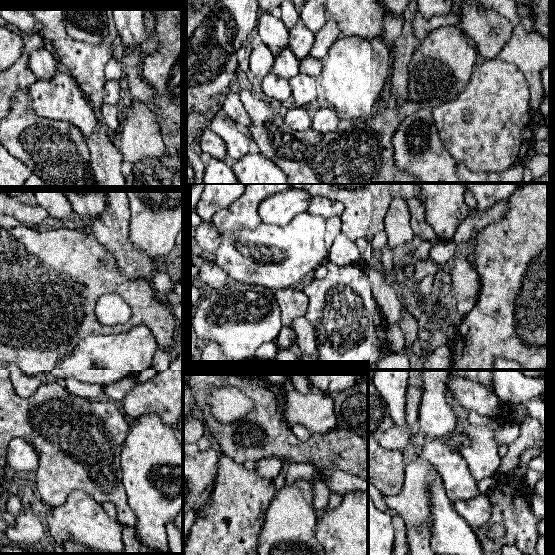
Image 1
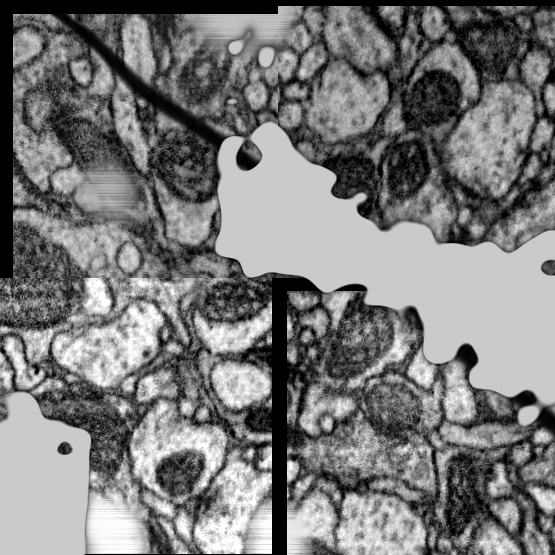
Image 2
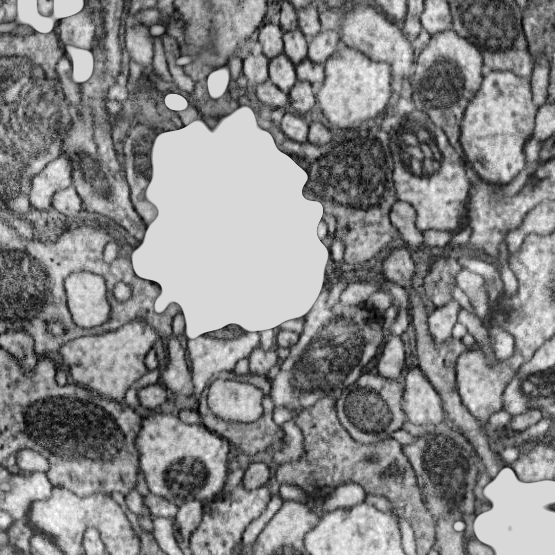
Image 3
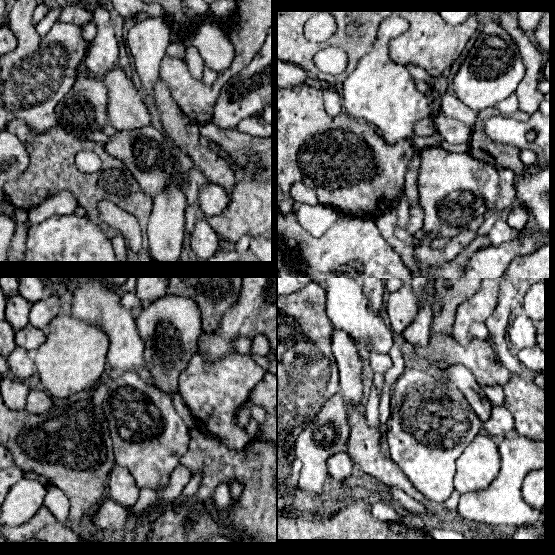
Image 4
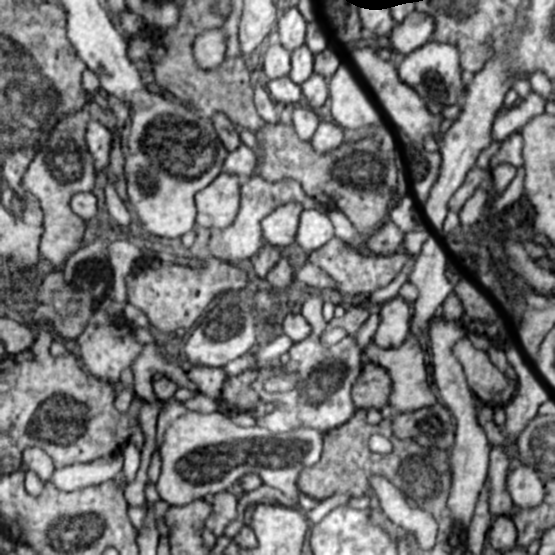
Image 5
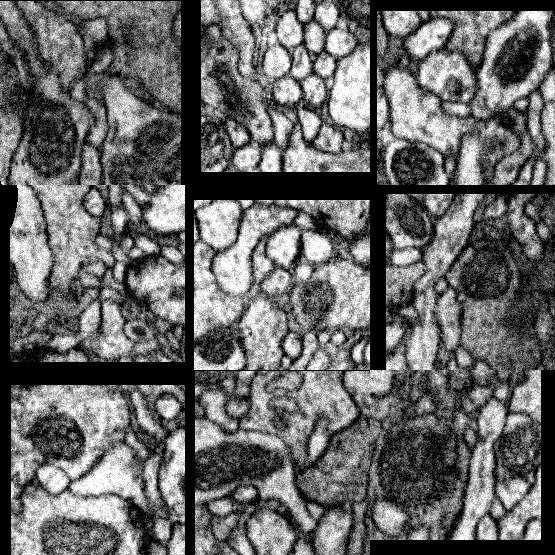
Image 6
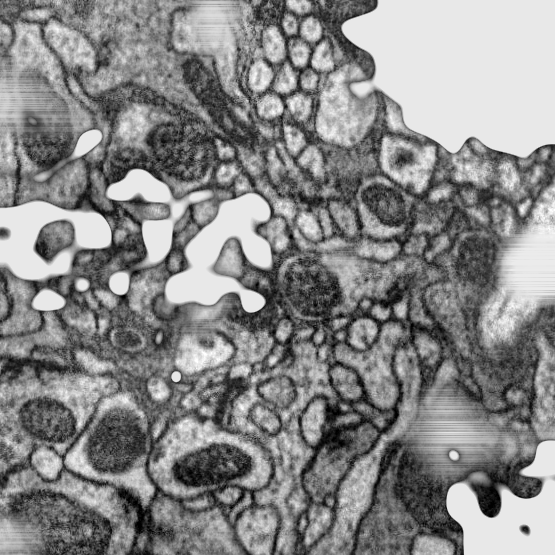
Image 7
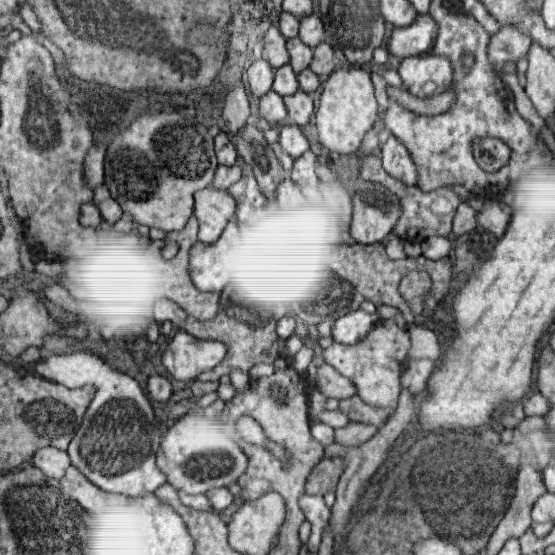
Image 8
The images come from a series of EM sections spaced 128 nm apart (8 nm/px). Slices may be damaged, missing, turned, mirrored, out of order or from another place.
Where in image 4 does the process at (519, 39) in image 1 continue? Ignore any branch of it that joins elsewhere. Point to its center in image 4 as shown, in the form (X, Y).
(261, 347)

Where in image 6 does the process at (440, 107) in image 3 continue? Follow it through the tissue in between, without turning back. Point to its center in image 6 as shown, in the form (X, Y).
(448, 73)

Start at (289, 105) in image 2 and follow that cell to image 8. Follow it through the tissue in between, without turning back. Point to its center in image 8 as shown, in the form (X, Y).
(300, 106)

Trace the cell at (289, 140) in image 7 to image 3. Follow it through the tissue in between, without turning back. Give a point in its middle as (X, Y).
(295, 126)

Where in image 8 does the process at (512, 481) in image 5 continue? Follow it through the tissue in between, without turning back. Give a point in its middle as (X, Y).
(551, 506)

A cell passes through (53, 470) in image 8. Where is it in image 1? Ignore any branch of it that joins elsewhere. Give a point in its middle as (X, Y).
(22, 457)

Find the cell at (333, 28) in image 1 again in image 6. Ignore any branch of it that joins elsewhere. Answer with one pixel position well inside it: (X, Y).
(338, 42)

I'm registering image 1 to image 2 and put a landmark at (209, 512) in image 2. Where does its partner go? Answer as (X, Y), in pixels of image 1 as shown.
(206, 525)

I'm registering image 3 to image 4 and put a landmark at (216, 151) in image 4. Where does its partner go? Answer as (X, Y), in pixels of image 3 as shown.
(500, 445)

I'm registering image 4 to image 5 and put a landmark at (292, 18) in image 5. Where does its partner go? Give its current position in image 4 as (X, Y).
(539, 292)

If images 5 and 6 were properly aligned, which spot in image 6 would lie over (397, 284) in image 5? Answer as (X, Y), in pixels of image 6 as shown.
(401, 300)

